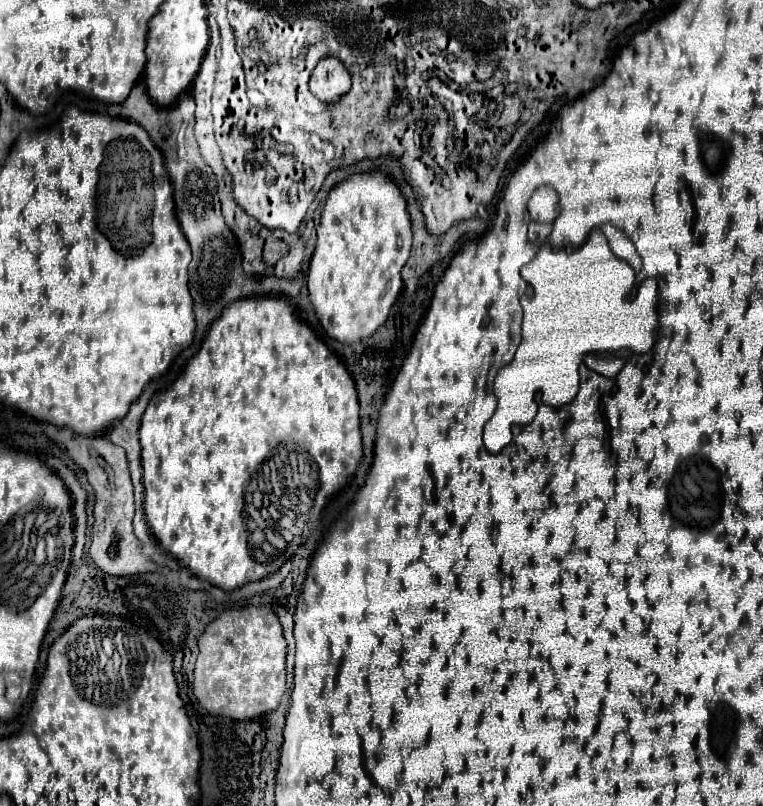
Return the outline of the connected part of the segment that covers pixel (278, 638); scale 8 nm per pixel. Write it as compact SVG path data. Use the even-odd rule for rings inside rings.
M244 605L224 611L216 617L198 639L200 655L194 665L194 695L210 715L230 717L236 721L258 719L280 705L286 689L286 639L276 613L267 606Z

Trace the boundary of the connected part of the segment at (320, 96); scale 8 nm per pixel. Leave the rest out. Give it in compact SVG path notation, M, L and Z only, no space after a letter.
M322 59L312 71L310 91L318 101L332 103L350 91L350 73L340 61Z

